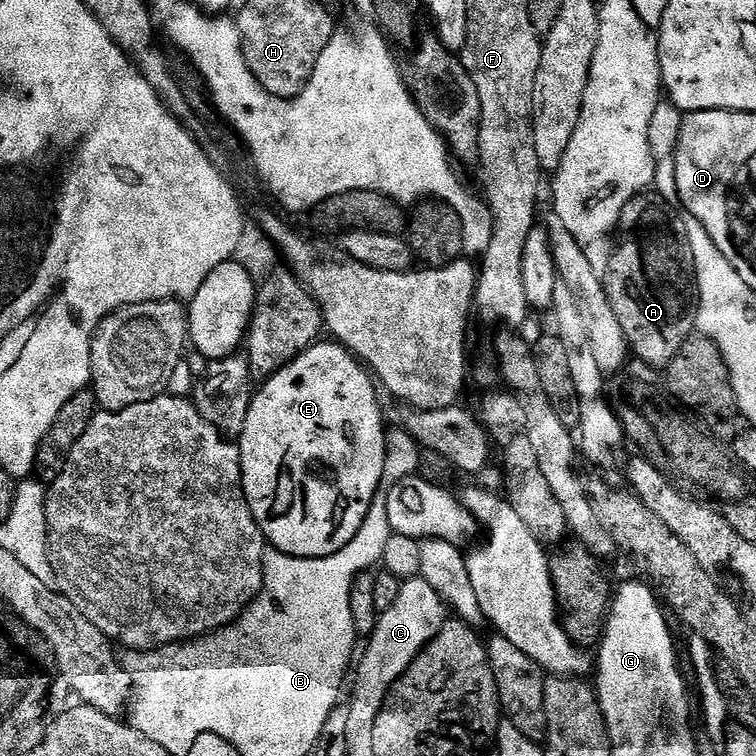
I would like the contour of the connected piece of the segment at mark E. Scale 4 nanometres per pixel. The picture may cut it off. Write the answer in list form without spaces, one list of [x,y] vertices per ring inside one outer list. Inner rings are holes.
[[[327,342],[328,344],[313,343],[312,347],[300,353],[295,360],[292,360],[285,368],[280,368],[274,375],[267,377],[260,389],[255,389],[248,405],[248,412],[244,415],[244,425],[238,429],[238,447],[240,449],[240,483],[244,499],[248,501],[248,509],[252,511],[252,516],[256,519],[256,525],[260,527],[260,533],[263,534],[265,541],[275,551],[284,552],[287,556],[297,556],[303,560],[317,560],[326,558],[354,534],[362,526],[366,514],[370,510],[372,501],[377,499],[376,492],[384,480],[384,458],[386,455],[386,427],[380,418],[380,408],[376,398],[376,392],[372,385],[365,382],[366,368],[357,357],[353,356],[347,348],[336,342]]]

